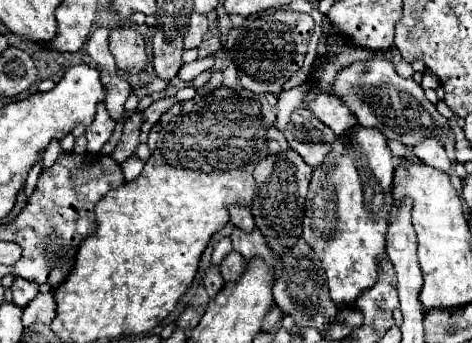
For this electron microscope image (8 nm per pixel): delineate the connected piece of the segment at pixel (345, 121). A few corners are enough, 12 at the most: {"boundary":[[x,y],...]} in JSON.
{"boundary":[[316,97],[308,105],[336,135],[356,125],[342,97]]}

